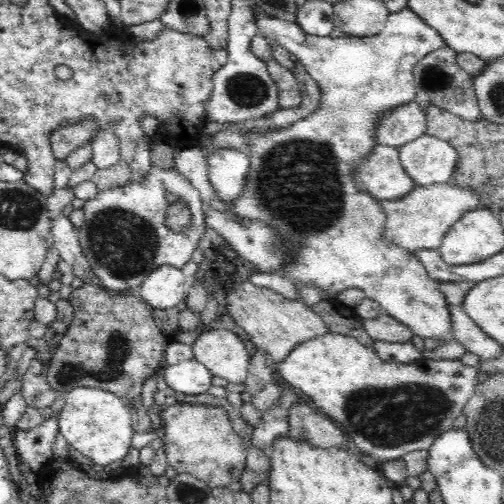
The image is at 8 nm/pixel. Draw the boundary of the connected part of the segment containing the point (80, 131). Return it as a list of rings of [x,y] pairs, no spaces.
[[[92,120],[80,121],[79,125],[58,128],[50,132],[50,144],[55,157],[60,160],[65,158],[76,148],[91,140],[93,122]]]

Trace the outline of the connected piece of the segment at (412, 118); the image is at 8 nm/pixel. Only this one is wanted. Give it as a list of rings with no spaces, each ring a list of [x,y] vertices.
[[[415,100],[391,110],[379,122],[377,144],[399,147],[422,136],[427,129],[426,117]]]

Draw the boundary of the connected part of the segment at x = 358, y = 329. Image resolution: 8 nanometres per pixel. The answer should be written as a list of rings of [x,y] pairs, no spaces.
[[[336,298],[322,300],[309,307],[325,320],[330,333],[352,335],[368,347],[376,342],[363,327],[363,318],[356,312],[355,307],[346,306]]]

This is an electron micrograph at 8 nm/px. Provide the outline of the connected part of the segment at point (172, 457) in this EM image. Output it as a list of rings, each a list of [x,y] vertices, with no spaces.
[[[179,403],[164,407],[166,420],[160,432],[167,461],[178,473],[190,473],[213,489],[240,480],[246,464],[247,450],[235,432],[228,412],[216,406],[190,406]]]

